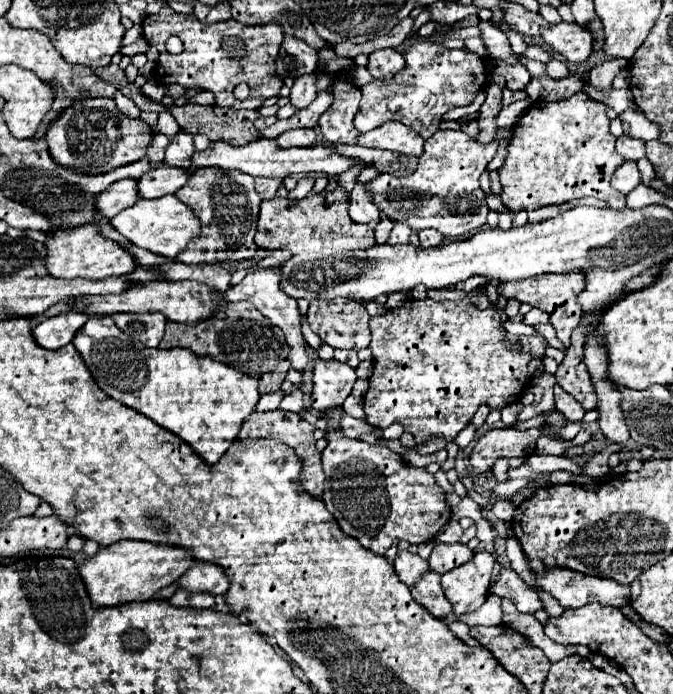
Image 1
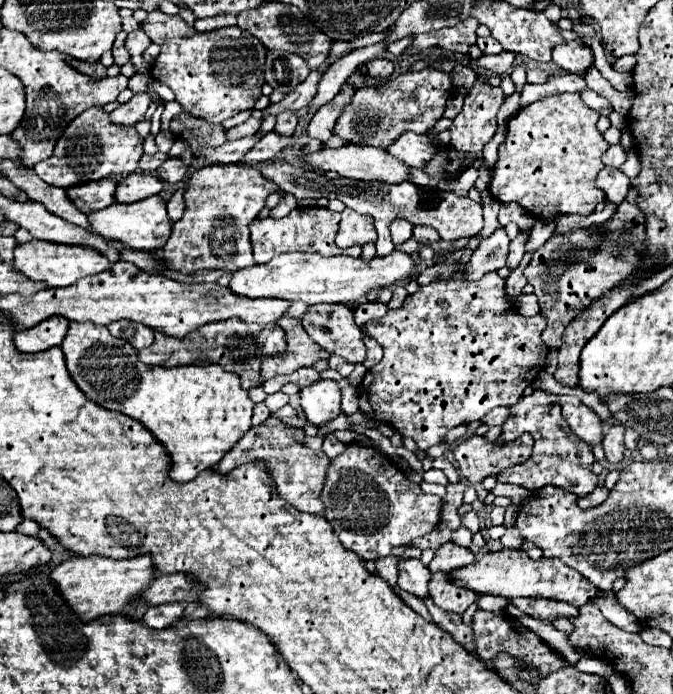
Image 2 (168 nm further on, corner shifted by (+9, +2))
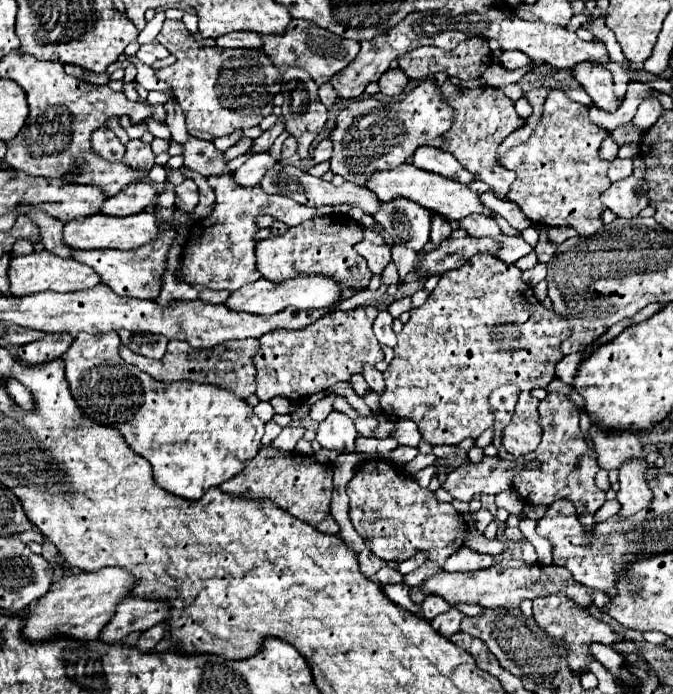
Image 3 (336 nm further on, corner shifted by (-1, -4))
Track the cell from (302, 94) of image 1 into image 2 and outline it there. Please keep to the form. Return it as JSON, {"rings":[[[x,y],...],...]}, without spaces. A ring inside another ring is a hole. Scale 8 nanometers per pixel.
{"rings":[[[282,111],[282,113],[278,113],[278,117],[276,117],[276,127],[274,127],[274,131],[276,131],[276,133],[288,133],[288,135],[292,135],[294,129],[296,129],[296,123],[298,123],[296,111]]]}

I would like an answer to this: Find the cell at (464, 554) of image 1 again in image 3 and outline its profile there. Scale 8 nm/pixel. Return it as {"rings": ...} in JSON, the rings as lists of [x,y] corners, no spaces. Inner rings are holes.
{"rings":[[[460,547],[460,551],[456,551],[456,555],[452,555],[452,559],[448,559],[448,563],[444,565],[444,571],[478,571],[478,569],[486,569],[494,565],[494,557],[492,555],[482,555],[470,547]]]}

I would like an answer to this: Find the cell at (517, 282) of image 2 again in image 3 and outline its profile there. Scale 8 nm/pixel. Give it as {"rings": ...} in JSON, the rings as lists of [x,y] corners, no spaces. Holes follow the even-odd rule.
{"rings":[[[540,231],[540,241],[538,241],[538,245],[536,245],[534,251],[536,251],[540,263],[546,263],[546,261],[552,259],[552,255],[556,251],[556,245],[548,239],[548,233],[546,231]]]}

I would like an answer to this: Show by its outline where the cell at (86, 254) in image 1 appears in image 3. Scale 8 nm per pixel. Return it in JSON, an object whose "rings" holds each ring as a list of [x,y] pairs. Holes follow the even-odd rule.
{"rings":[[[34,251],[32,255],[16,255],[10,259],[8,267],[8,279],[10,279],[10,295],[14,297],[24,297],[24,295],[34,295],[40,291],[80,291],[80,289],[90,289],[100,283],[100,277],[92,267],[74,261],[74,259],[60,259],[50,251]]]}

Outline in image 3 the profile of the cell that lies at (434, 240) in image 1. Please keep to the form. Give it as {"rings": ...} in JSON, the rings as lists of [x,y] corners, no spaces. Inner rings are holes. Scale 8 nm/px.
{"rings":[[[434,215],[432,217],[432,233],[430,233],[430,243],[434,245],[434,247],[438,247],[442,241],[446,241],[448,237],[450,237],[450,233],[452,233],[452,223],[448,221],[448,219],[444,219],[444,217],[440,217],[440,215]]]}

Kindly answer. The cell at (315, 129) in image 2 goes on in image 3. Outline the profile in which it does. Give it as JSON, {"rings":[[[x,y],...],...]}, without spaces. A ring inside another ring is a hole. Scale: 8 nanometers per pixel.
{"rings":[[[324,139],[324,141],[320,141],[318,147],[314,149],[312,159],[314,159],[314,163],[322,163],[322,161],[328,161],[330,155],[332,155],[332,141],[330,141],[330,139]]]}

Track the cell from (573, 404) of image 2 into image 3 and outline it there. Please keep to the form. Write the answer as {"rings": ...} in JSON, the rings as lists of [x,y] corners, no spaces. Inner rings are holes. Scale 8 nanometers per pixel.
{"rings":[[[590,427],[590,437],[602,469],[620,469],[630,459],[646,459],[646,449],[636,435],[604,435],[604,431]]]}

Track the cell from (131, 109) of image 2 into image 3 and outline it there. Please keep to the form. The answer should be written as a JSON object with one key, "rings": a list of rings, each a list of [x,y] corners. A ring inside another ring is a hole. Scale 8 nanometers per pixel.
{"rings":[[[140,139],[128,141],[126,153],[124,153],[124,165],[130,169],[140,169],[140,171],[148,173],[154,167],[154,153]]]}

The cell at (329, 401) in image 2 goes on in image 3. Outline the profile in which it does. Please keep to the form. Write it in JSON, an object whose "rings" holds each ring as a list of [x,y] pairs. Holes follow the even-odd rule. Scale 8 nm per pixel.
{"rings":[[[332,411],[326,421],[320,423],[316,441],[322,449],[332,449],[338,453],[358,453],[356,451],[356,437],[358,431],[354,429],[352,419],[348,419],[344,413]]]}

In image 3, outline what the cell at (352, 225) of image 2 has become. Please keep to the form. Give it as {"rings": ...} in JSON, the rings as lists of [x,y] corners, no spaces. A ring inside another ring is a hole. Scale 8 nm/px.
{"rings":[[[372,229],[364,231],[364,241],[356,245],[356,251],[366,259],[368,269],[374,275],[382,275],[382,271],[390,263],[390,245]]]}

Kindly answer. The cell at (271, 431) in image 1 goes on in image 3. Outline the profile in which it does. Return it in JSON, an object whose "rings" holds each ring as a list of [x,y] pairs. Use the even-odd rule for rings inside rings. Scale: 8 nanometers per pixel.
{"rings":[[[270,445],[262,447],[258,455],[248,463],[248,467],[230,479],[228,483],[220,485],[220,491],[242,497],[242,499],[270,499],[274,505],[284,509],[286,513],[294,515],[296,519],[312,525],[320,533],[334,535],[338,533],[338,523],[330,515],[330,501],[332,501],[332,465],[318,463],[314,457],[304,457],[298,453],[284,453],[272,449]]]}

